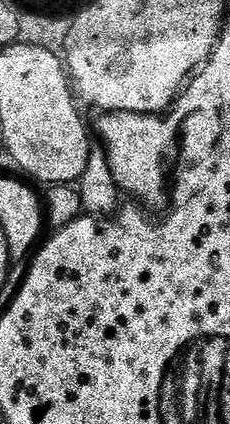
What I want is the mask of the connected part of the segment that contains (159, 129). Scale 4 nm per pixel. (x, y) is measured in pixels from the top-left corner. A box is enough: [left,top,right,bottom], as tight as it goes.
[98,111,180,205]

